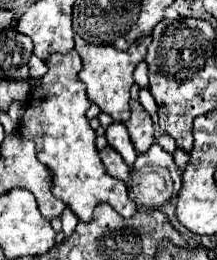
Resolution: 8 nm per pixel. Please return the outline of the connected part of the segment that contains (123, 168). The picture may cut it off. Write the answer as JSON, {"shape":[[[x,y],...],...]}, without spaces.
{"shape":[[[109,145],[105,149],[101,149],[101,159],[103,159],[103,165],[107,169],[107,173],[115,179],[121,179],[121,181],[127,181],[129,179],[129,173],[131,173],[131,167],[125,165],[125,161],[121,159],[121,155],[111,149]]]}

